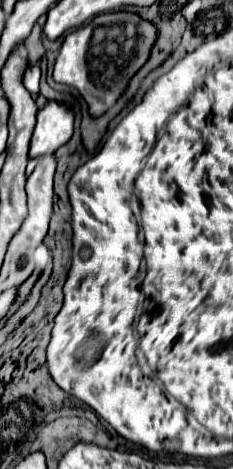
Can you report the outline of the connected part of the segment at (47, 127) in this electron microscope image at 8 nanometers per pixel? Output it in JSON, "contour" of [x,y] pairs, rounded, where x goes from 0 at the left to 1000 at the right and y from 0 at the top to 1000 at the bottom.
{"contour":[[[206,217],[155,252],[137,303],[129,303],[129,337],[180,337],[232,328],[258,311],[275,311],[309,294],[318,277],[318,243],[292,226],[249,217]]]}

